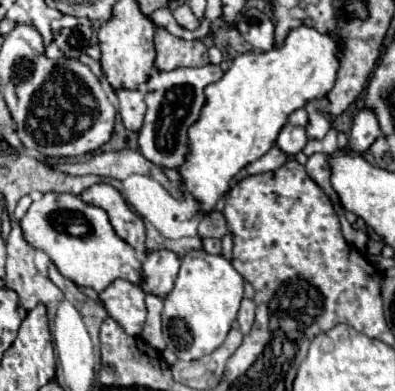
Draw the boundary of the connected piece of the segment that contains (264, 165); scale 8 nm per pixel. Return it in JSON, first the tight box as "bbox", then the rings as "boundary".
{"bbox":[234,145,288,183],"boundary":[[[274,145],[264,157],[260,157],[258,161],[246,165],[246,167],[234,177],[234,181],[238,183],[238,181],[242,181],[242,179],[246,179],[246,177],[250,177],[250,175],[260,175],[260,173],[266,173],[266,171],[278,169],[278,167],[282,167],[286,161],[288,161],[288,155],[282,153],[282,149],[278,149],[278,147]]]}

